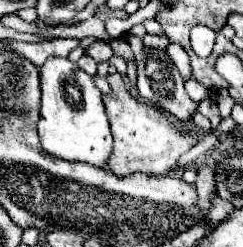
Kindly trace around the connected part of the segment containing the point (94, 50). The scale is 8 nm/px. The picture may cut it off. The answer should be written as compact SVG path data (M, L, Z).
M97 41L97 43L89 45L89 47L85 49L85 53L87 53L87 55L91 55L97 63L109 61L109 59L113 57L113 51L111 51L111 47L109 47L105 41Z

